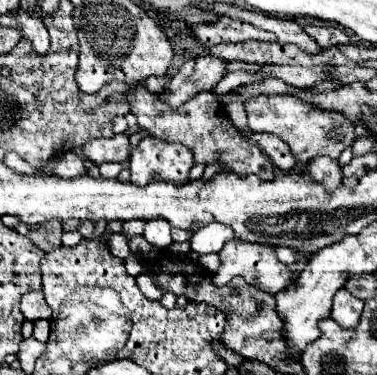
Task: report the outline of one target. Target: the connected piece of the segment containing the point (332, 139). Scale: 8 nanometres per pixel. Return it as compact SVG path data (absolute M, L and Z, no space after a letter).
M258 95L244 101L244 109L248 115L248 131L250 133L272 133L290 145L290 151L300 163L308 163L318 155L328 155L330 159L338 159L346 145L350 145L354 137L354 127L350 121L336 111L320 111L314 109L312 103L306 103L292 95Z

